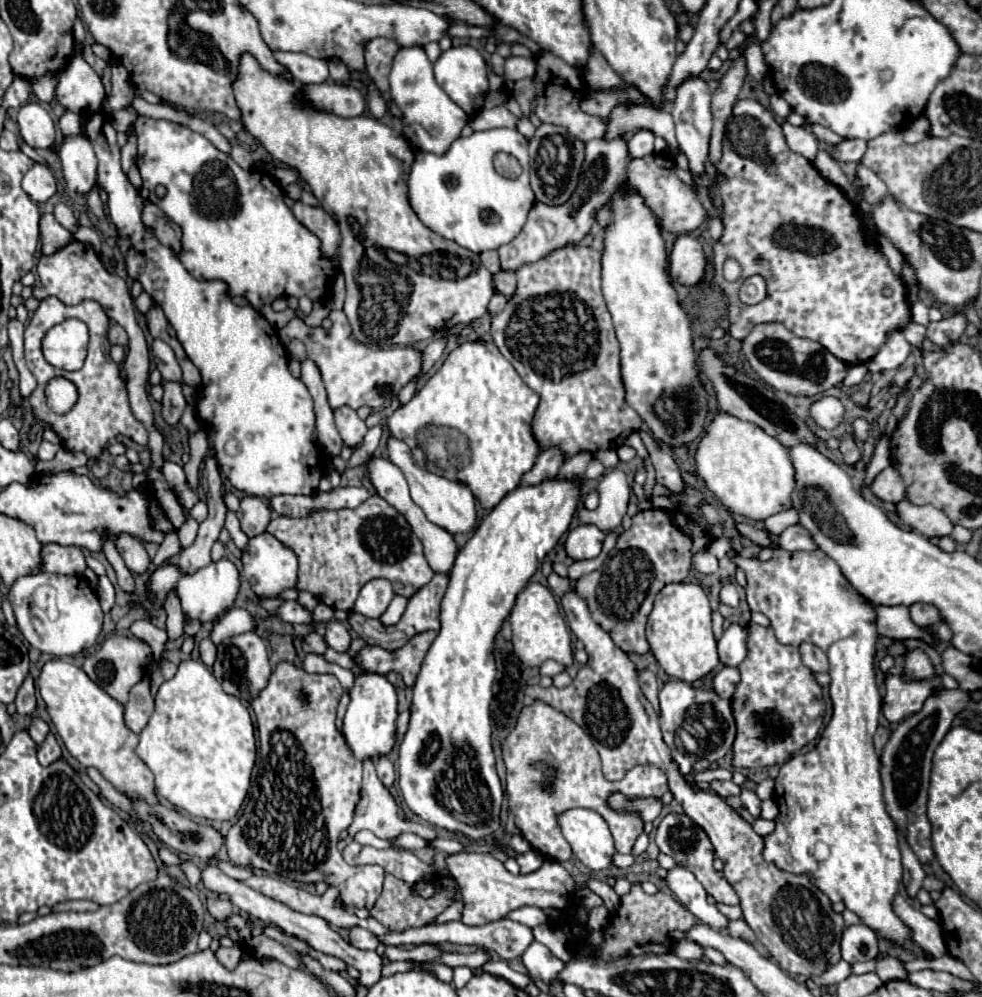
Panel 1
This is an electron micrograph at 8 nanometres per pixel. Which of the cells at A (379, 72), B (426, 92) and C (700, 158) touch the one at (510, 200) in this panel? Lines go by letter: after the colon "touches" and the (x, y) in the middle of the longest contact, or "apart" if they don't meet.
A: apart
B: touches (437, 152)
C: apart

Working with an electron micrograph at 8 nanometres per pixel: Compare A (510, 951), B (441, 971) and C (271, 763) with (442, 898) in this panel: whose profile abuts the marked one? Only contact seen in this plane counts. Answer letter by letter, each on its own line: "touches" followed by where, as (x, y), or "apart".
A: touches (398, 930)
B: apart
C: touches (380, 891)

